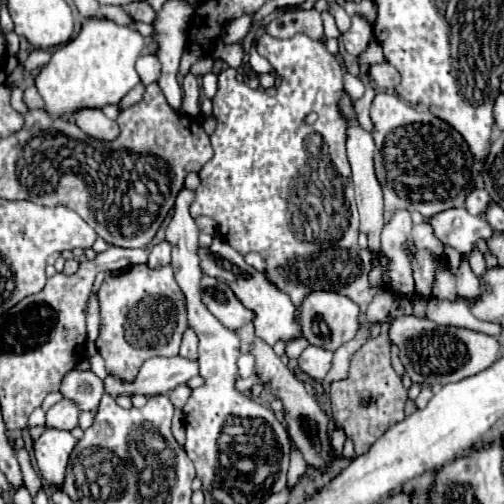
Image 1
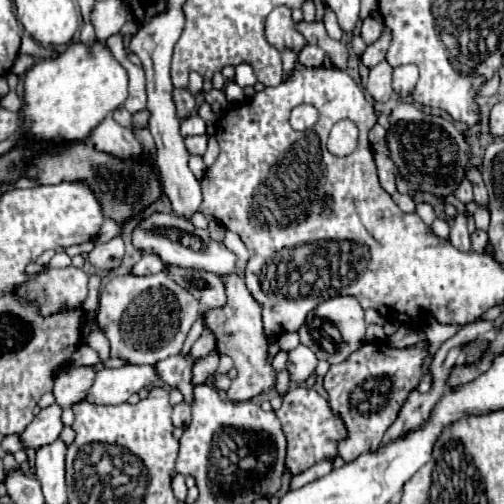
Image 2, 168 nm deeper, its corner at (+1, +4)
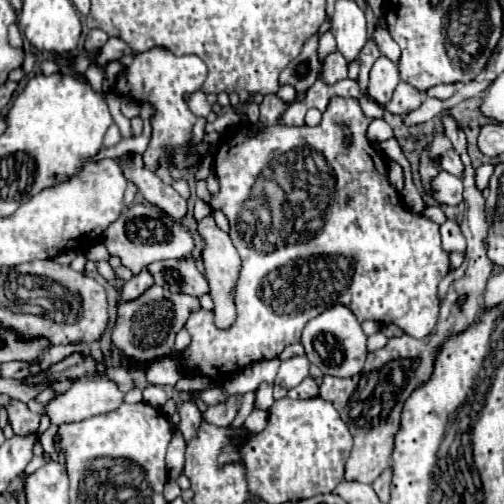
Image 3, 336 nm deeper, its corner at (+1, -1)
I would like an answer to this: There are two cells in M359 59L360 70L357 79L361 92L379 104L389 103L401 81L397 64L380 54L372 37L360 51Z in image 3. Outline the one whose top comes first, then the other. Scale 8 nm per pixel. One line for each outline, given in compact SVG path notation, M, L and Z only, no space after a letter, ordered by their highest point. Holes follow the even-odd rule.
M372 37L368 39L362 51L360 51L360 70L358 82L360 83L361 92L363 94L367 93L367 86L369 84L369 73L370 69L374 65L374 61L378 60L380 57L380 52L378 51L378 46L372 41Z
M380 55L370 69L366 95L374 102L387 104L392 99L400 81L397 64L394 64L386 56Z

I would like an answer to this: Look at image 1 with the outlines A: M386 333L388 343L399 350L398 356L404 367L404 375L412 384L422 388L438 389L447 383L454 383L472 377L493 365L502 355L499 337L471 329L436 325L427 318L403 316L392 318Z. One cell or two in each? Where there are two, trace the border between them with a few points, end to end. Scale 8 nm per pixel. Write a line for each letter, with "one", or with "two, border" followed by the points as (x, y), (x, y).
A: one

